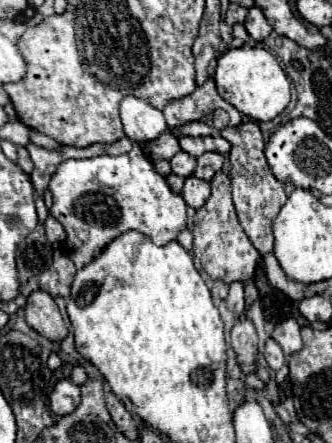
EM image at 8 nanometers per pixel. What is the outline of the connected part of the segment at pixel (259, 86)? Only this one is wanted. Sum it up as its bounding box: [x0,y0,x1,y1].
[214,42,294,122]

